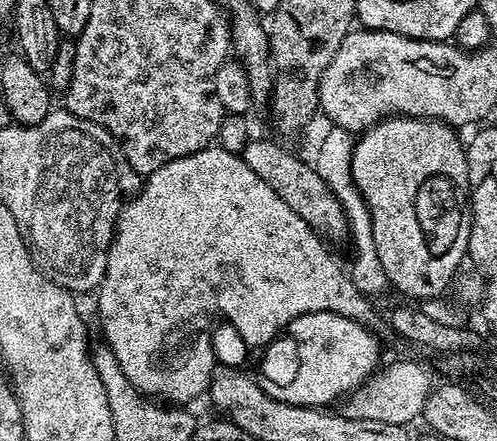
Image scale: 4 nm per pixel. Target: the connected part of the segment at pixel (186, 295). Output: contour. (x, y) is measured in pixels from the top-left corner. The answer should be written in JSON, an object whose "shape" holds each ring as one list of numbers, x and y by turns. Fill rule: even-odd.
{"shape":[[219,145,205,147,203,151,197,151,184,157,176,157,176,161,168,161,168,165,160,165,151,175,145,176,137,195,133,196,123,206,118,215,118,223,114,226,114,239,108,249,108,265,102,278,102,283,96,289,98,295,98,319,102,322,102,335,105,346,112,349,116,361,120,361,120,369,124,369,124,377,142,395,149,395,158,401,165,401,170,405,190,405,197,395,205,396,210,389,210,381,216,371,216,360,211,347,211,336,205,331,197,331,194,322,205,313,206,310,218,310,225,322,231,323,239,331,240,337,246,342,247,348,265,348,266,344,282,334,284,328,296,317,304,317,308,313,320,313,331,311,340,313,349,319,355,319,365,327,378,329,384,319,378,316,375,305,369,298,356,289,356,285,350,280,347,268,341,267,334,260,334,255,325,247,323,236,309,227,284,201,270,188,267,183,260,181,252,169,243,161,241,154,225,151]]}

